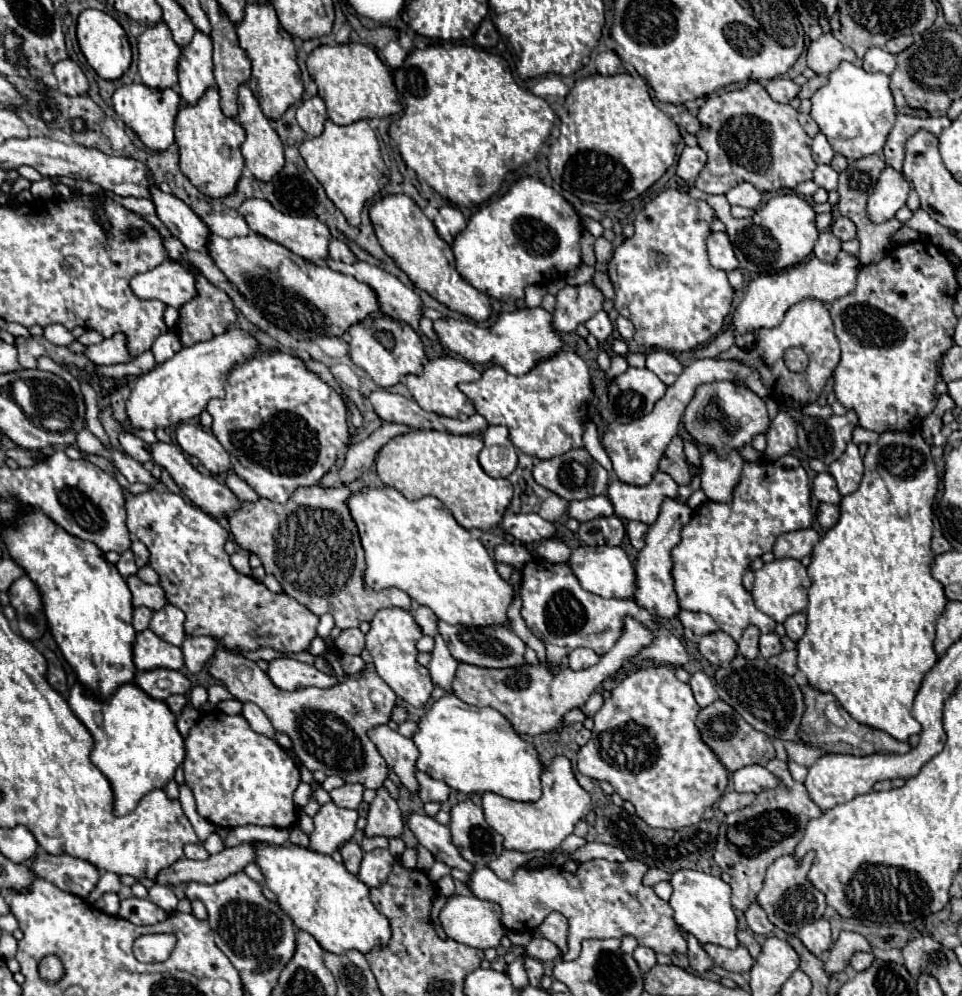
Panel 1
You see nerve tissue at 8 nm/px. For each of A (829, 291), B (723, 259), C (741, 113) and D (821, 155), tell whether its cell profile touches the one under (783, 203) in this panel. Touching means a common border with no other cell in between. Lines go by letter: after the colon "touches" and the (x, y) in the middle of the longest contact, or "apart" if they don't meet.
A: touches (785, 268)
B: touches (732, 248)
C: touches (707, 192)
D: apart

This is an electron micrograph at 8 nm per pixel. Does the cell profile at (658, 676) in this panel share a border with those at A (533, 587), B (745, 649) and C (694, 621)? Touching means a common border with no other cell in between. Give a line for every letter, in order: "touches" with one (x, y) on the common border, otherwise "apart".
A: touches (662, 663)
B: apart
C: apart

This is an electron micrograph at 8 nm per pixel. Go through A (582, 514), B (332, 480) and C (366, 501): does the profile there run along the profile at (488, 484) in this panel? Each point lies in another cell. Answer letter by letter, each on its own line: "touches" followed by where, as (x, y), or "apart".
A: apart
B: touches (387, 442)
C: touches (437, 499)

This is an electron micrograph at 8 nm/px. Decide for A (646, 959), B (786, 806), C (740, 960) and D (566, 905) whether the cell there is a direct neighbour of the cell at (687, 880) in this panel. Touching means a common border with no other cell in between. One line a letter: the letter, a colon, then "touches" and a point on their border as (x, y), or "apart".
A: apart
B: touches (730, 898)
C: touches (721, 946)
D: touches (672, 914)

